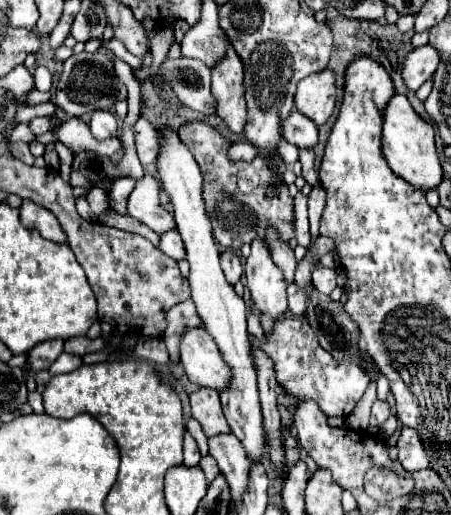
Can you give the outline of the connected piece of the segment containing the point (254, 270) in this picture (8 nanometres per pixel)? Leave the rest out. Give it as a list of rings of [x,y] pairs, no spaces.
[[[265,241],[251,243],[251,255],[245,265],[247,287],[257,313],[269,315],[273,321],[285,317],[287,297],[285,297],[285,279],[283,273],[275,267]]]

